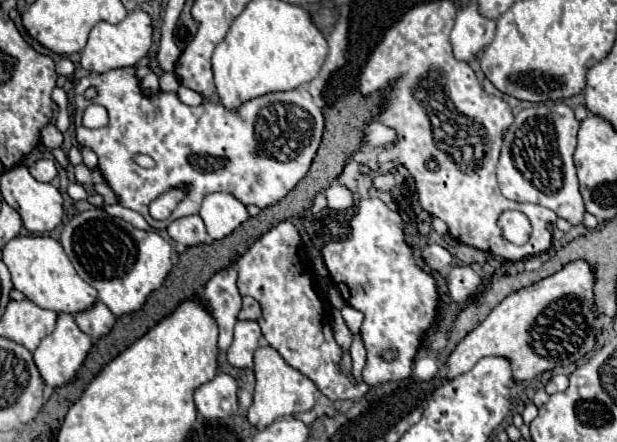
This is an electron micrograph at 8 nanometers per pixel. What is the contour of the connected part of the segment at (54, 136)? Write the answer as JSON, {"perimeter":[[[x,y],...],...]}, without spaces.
{"perimeter":[[[49,123],[41,129],[41,143],[47,147],[59,147],[63,143],[63,135],[55,125]]]}

